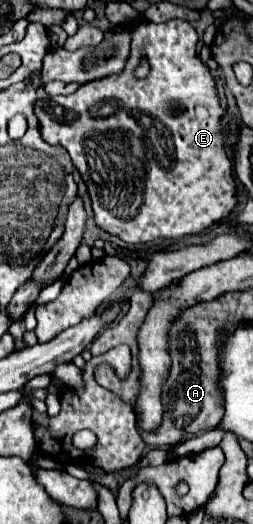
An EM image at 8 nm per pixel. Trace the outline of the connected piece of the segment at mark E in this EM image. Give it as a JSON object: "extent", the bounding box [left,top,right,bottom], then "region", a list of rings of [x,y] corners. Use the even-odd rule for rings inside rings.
{"extent":[35,19,237,243],"region":[[[171,19],[165,23],[151,23],[151,21],[137,21],[131,25],[133,27],[133,41],[131,41],[131,57],[125,65],[125,71],[117,77],[105,77],[99,81],[91,81],[87,85],[81,85],[73,95],[59,95],[59,97],[45,97],[41,101],[37,101],[35,105],[35,113],[39,117],[39,125],[41,125],[41,135],[47,143],[51,145],[61,145],[67,149],[67,153],[73,159],[75,169],[81,173],[81,179],[87,185],[89,197],[91,197],[91,205],[93,205],[93,213],[95,213],[95,223],[97,227],[101,227],[103,231],[107,231],[109,235],[117,235],[119,239],[123,239],[125,243],[147,243],[153,241],[157,237],[167,237],[167,239],[175,239],[175,237],[183,237],[183,235],[195,235],[205,231],[207,227],[211,227],[213,223],[225,219],[227,215],[233,213],[235,205],[237,205],[237,183],[233,177],[233,159],[231,155],[225,151],[225,139],[229,135],[229,127],[221,125],[223,113],[225,109],[219,103],[219,95],[215,89],[215,79],[211,75],[211,71],[207,69],[207,65],[197,57],[197,33],[195,29],[181,19]],[[143,51],[147,51],[147,63],[151,67],[147,77],[137,77],[135,69],[143,59]]]}

